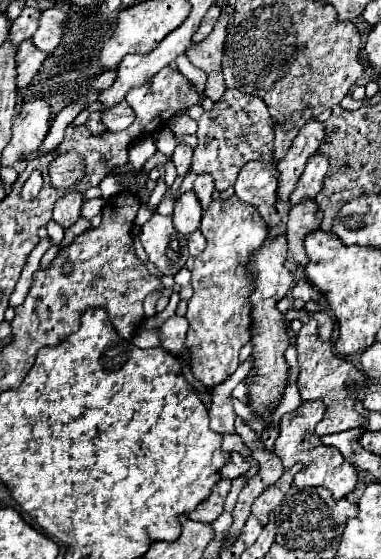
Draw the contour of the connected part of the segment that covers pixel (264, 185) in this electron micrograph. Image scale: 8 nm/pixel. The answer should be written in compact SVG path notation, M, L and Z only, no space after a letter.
M248 162L240 174L238 180L234 184L236 196L242 202L252 204L262 218L268 222L270 226L270 236L284 236L286 234L286 222L278 216L274 204L276 204L276 188L278 188L278 180L276 180L276 166L272 162Z

